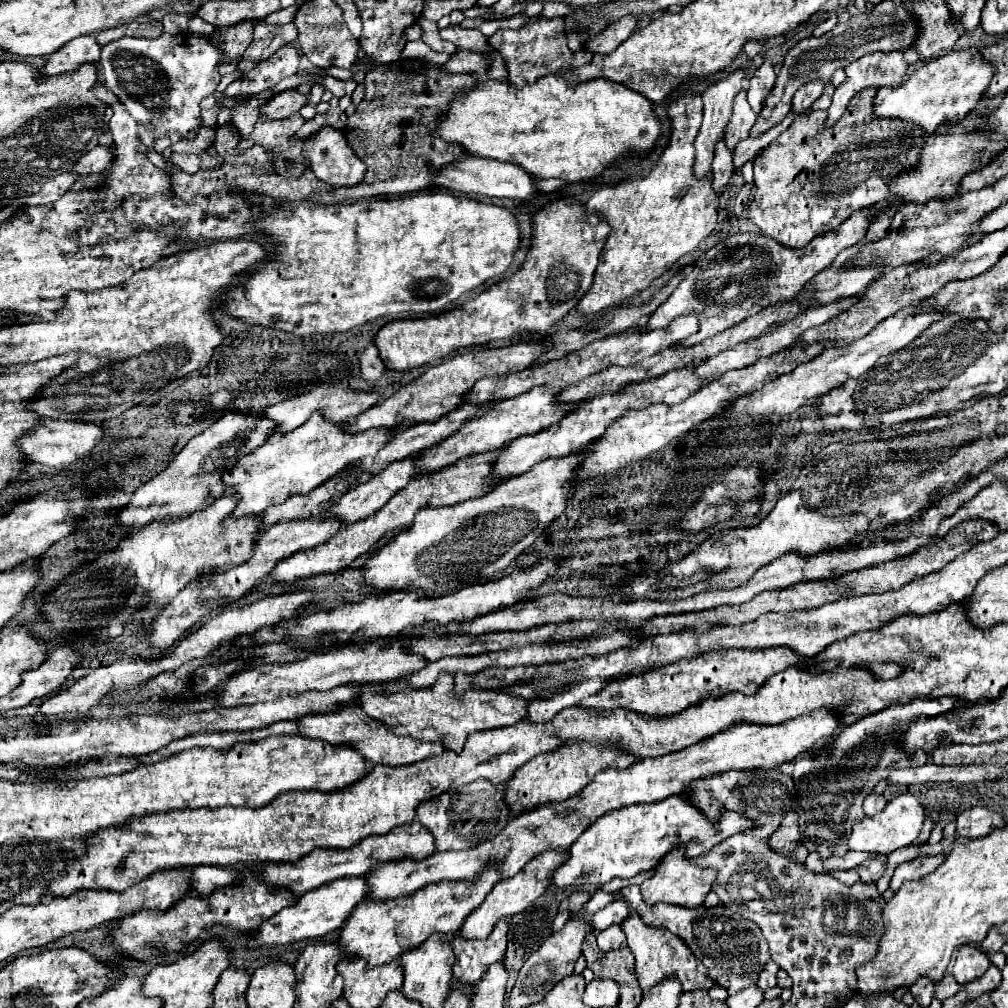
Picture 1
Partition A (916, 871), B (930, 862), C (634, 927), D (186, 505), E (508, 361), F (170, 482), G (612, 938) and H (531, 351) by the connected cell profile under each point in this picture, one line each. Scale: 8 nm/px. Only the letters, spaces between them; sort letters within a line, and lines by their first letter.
A B
C
D F
E H
G

